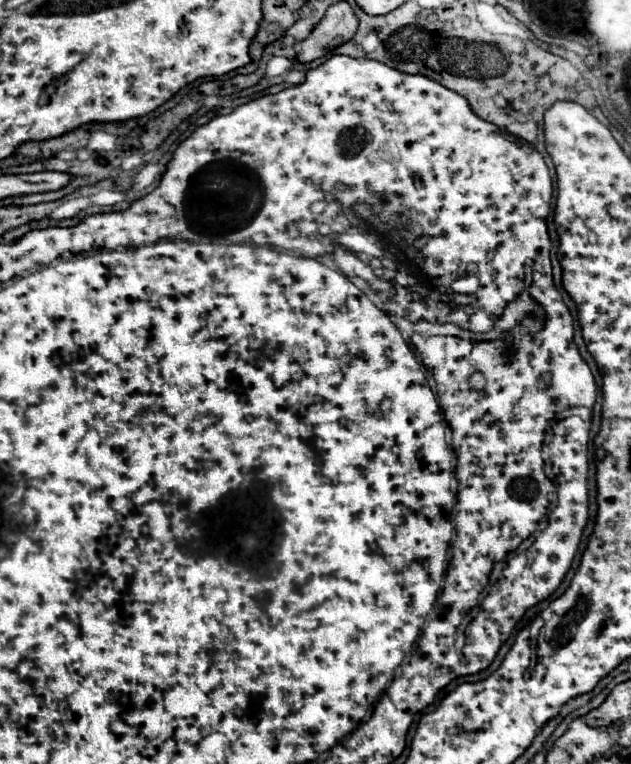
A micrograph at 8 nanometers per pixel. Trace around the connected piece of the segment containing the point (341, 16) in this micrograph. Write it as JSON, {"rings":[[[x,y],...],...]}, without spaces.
{"rings":[[[338,2],[330,6],[318,26],[310,32],[306,40],[300,42],[296,60],[312,62],[328,52],[328,48],[336,48],[348,42],[358,28],[358,18],[354,16],[348,2]]]}

